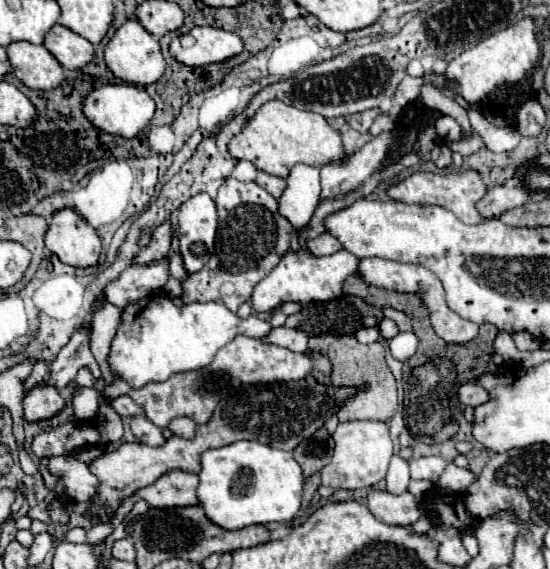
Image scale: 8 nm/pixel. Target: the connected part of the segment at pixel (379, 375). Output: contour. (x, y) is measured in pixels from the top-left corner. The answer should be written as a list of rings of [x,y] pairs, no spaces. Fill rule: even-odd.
[[[313,335],[309,337],[309,349],[315,353],[327,353],[327,357],[333,361],[333,385],[363,385],[367,383],[369,389],[353,401],[347,401],[337,417],[339,423],[345,421],[391,421],[397,411],[397,385],[395,379],[385,363],[385,347],[375,341],[369,345],[363,345],[355,339],[355,335]]]

